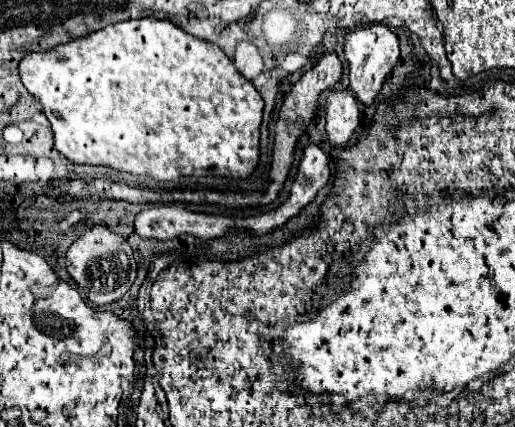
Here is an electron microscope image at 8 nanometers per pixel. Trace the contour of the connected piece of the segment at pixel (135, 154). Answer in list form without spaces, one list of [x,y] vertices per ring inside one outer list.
[[[140,18],[140,20],[128,20],[120,24],[112,24],[100,32],[94,32],[92,36],[76,38],[68,44],[60,44],[48,52],[34,52],[24,56],[20,62],[20,78],[26,90],[36,96],[42,106],[44,114],[52,124],[56,150],[66,156],[74,164],[92,164],[92,166],[110,166],[114,170],[122,170],[134,176],[150,176],[158,182],[176,180],[180,176],[228,176],[228,178],[248,178],[260,162],[260,124],[262,124],[262,110],[264,100],[256,92],[254,84],[248,82],[234,66],[234,62],[212,42],[194,38],[180,30],[178,26],[170,24],[168,20],[158,18]]]

